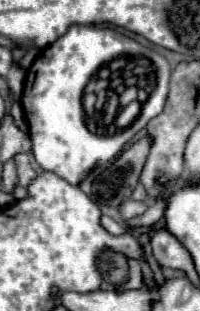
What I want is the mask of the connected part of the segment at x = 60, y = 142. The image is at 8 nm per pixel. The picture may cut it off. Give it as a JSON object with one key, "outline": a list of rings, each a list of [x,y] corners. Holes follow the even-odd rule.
{"outline":[[[70,25],[68,31],[50,47],[46,47],[28,69],[28,83],[20,97],[24,119],[28,121],[28,133],[32,139],[32,153],[44,171],[52,171],[72,185],[78,185],[94,167],[112,161],[120,149],[140,131],[146,123],[160,115],[168,97],[170,63],[156,51],[140,45],[138,41],[110,29],[94,25]],[[120,55],[132,55],[132,81],[146,91],[140,115],[128,127],[116,127],[116,121],[104,125],[104,119],[88,125],[82,95],[88,81],[100,67],[108,65]]]}

